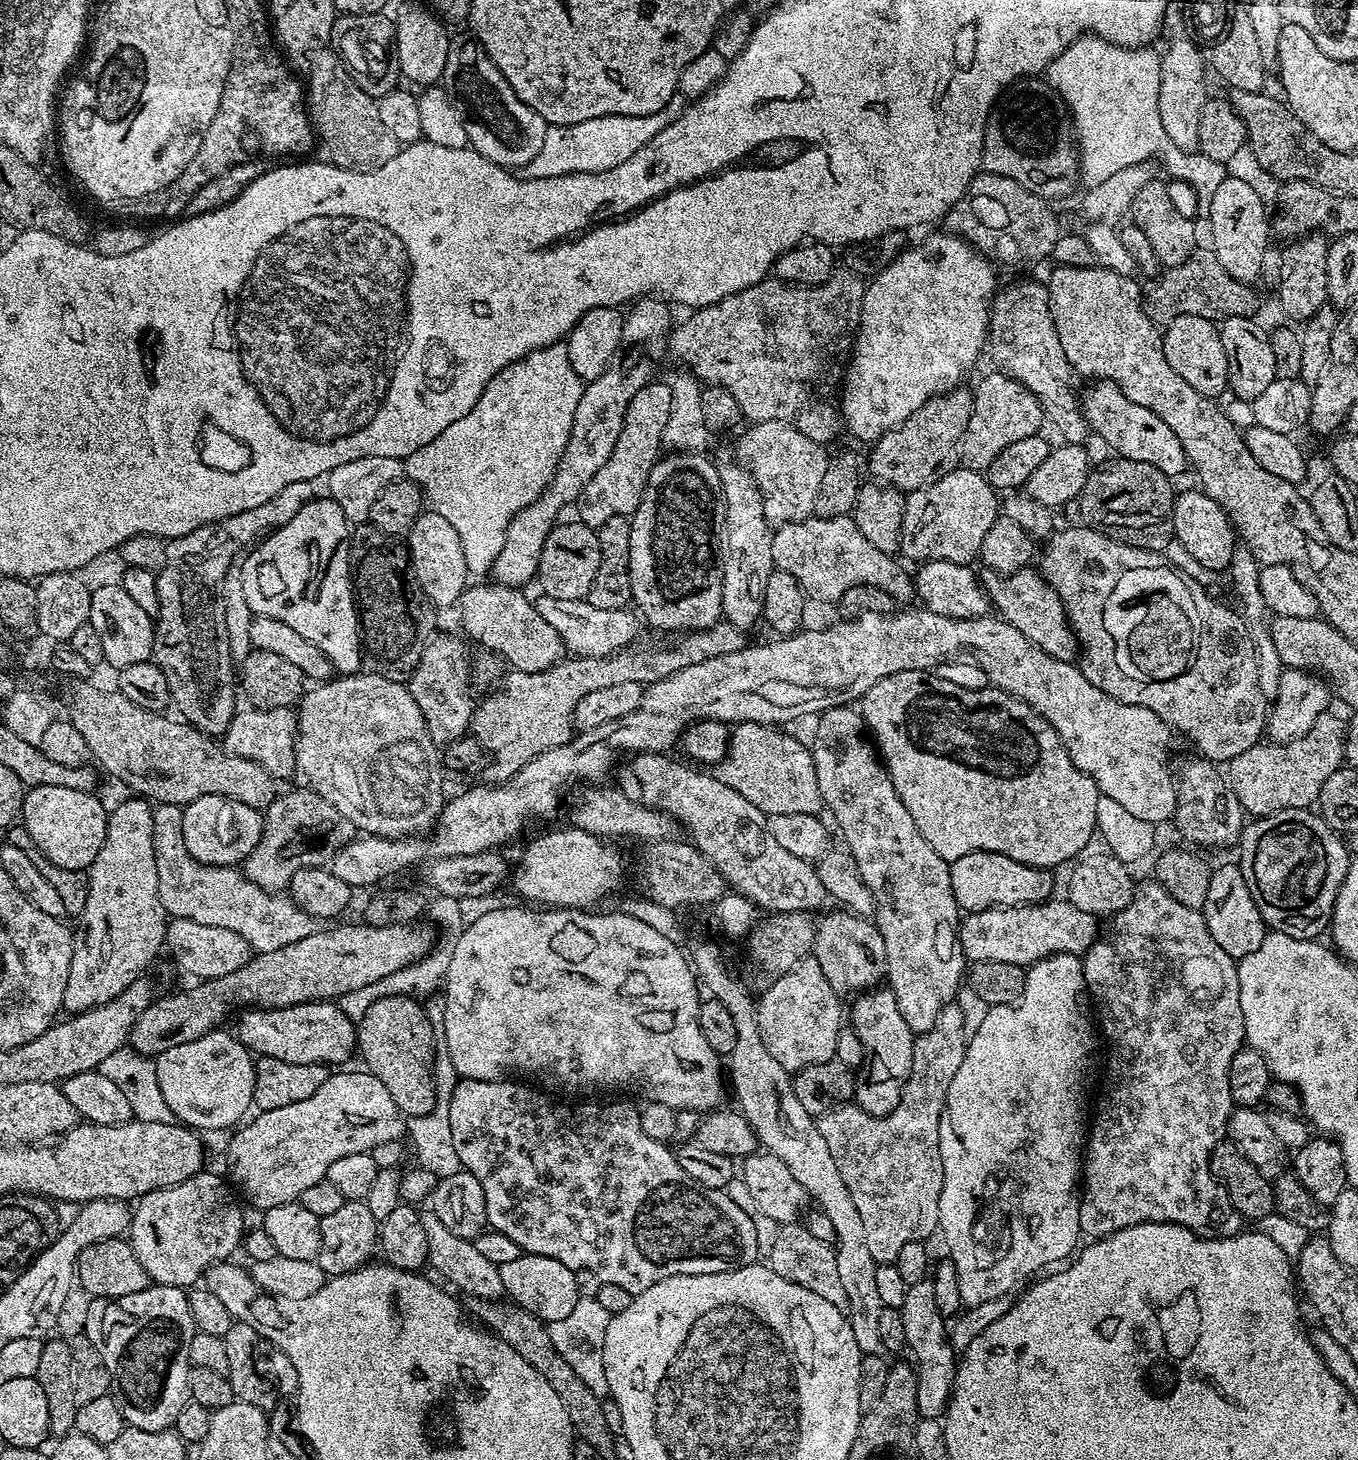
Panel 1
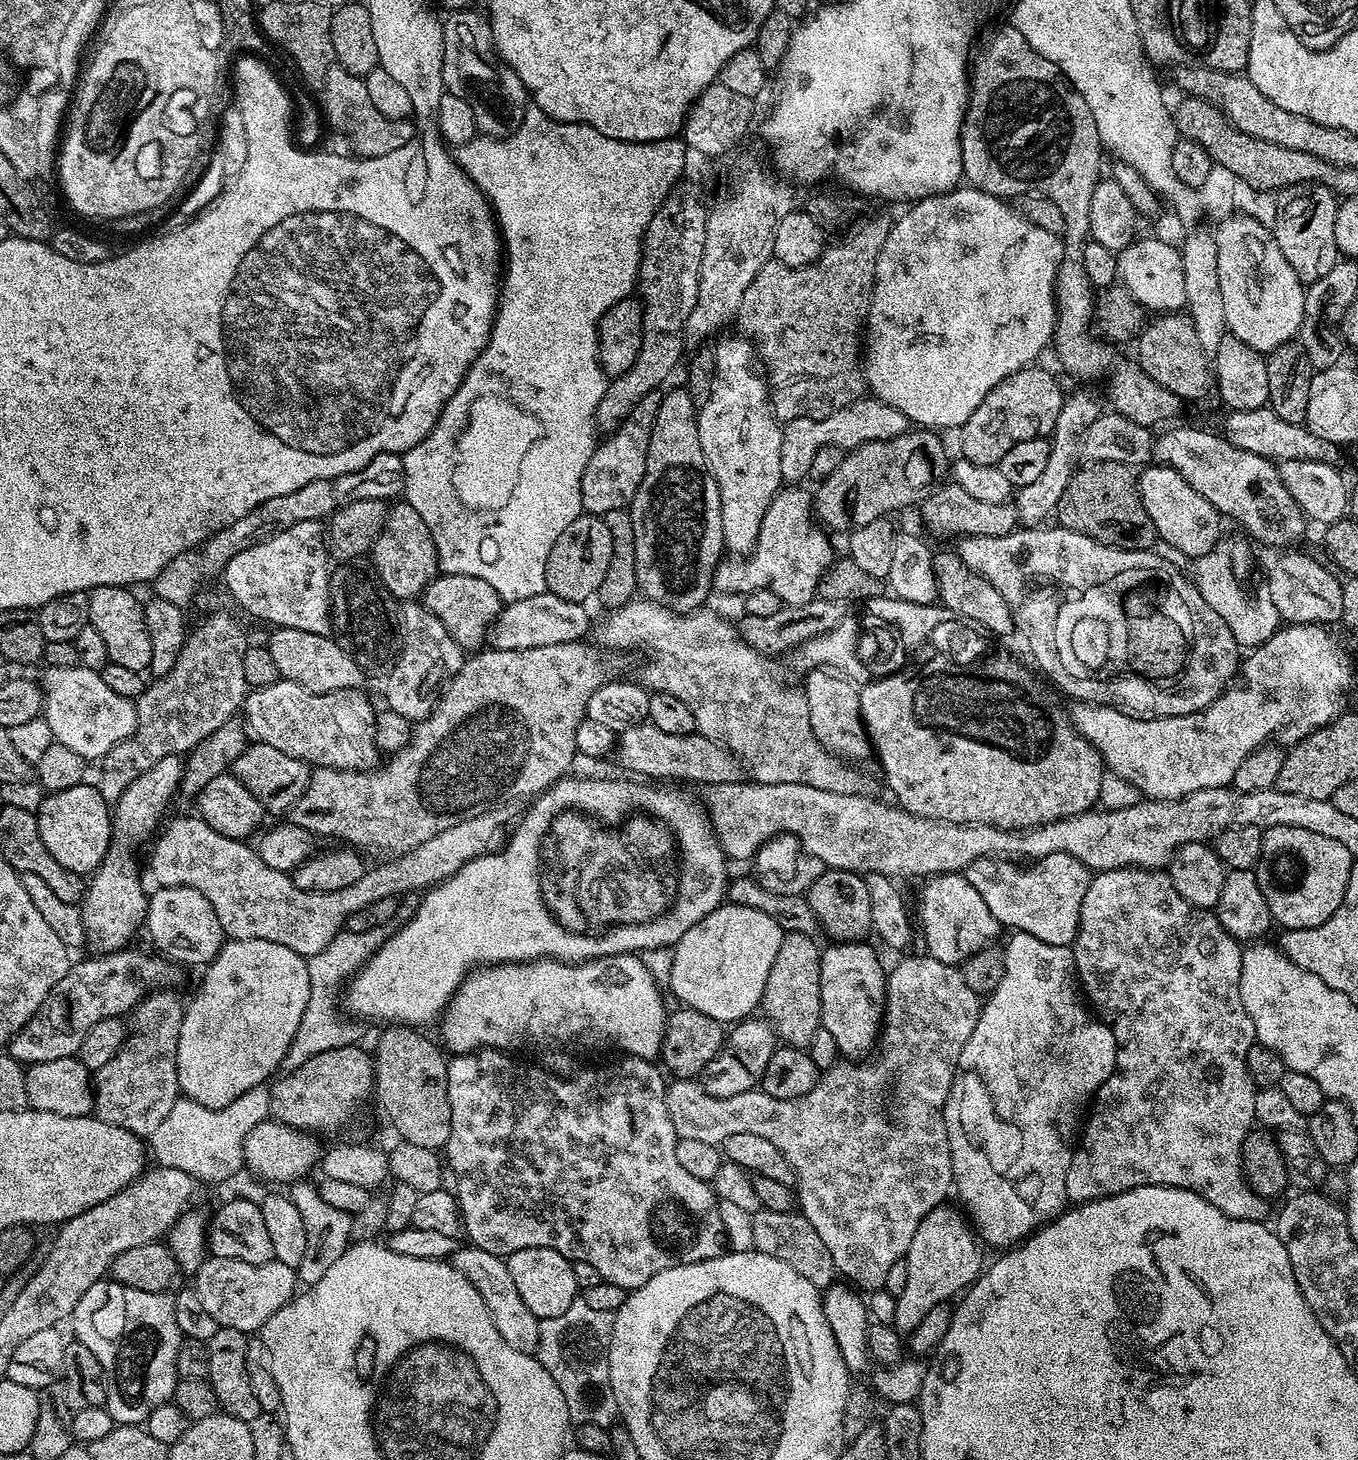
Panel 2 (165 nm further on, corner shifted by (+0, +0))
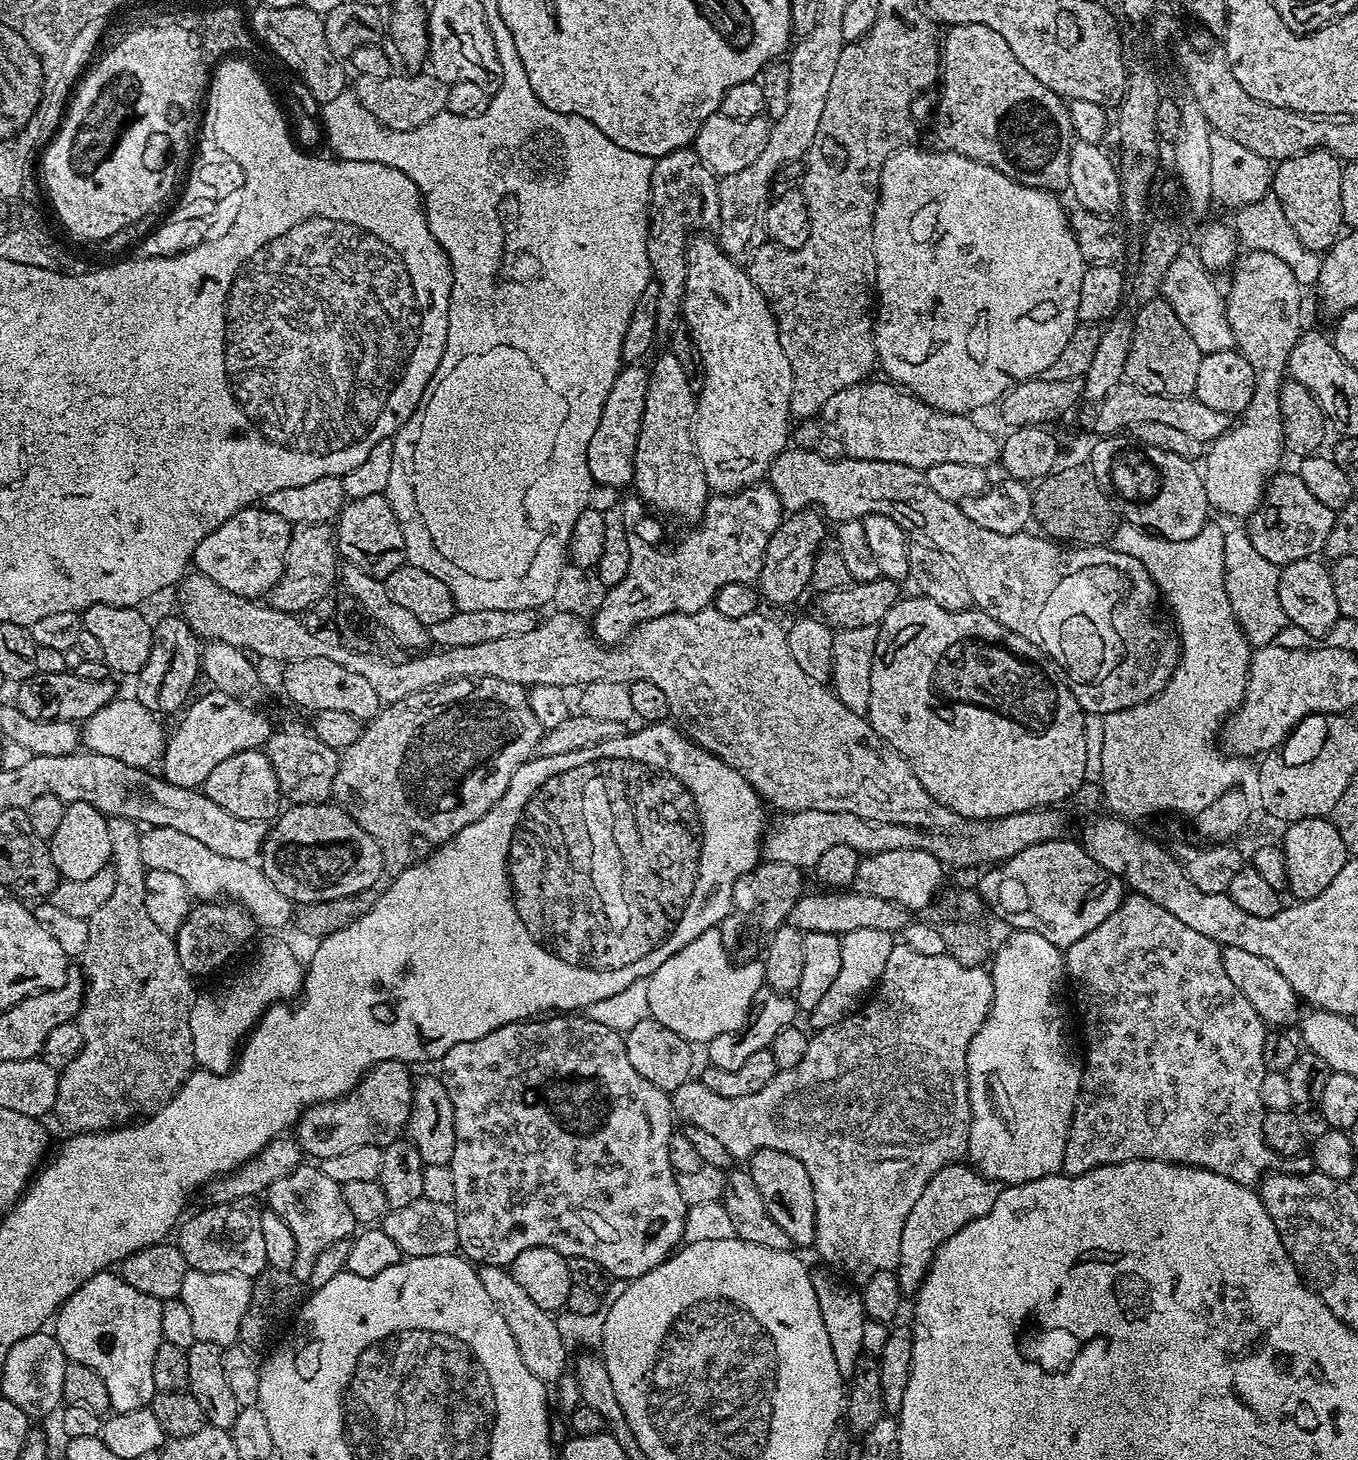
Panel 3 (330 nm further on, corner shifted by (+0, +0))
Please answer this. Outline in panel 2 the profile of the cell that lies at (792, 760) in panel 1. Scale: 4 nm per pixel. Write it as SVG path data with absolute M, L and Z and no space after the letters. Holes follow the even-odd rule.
M635 724L624 732L619 733L615 741L614 757L624 768L629 768L629 773L635 774L640 778L653 778L658 782L684 782L689 780L695 786L706 784L729 784L738 782L742 778L742 765L728 749L722 747L718 742L700 735L699 732L690 734L665 734L663 730L658 730L658 726L649 724Z

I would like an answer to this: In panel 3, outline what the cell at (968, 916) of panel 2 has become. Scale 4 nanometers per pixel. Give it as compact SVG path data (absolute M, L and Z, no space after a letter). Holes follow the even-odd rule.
M926 848L870 852L860 861L854 888L862 894L878 894L878 898L896 900L903 908L915 910L926 907L928 903L931 905L937 899L940 883L944 880L943 870L941 860Z

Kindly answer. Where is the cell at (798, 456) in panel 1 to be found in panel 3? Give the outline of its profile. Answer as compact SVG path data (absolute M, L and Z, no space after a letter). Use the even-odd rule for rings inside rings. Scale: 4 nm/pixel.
M877 378L869 379L867 382L861 382L850 386L846 390L838 390L838 394L834 394L834 398L830 398L830 402L826 402L822 416L825 421L834 429L837 436L846 446L846 452L853 460L877 460L878 462L898 462L905 464L911 468L918 468L927 470L930 466L934 466L938 462L966 462L966 466L978 466L982 469L987 469L988 464L996 464L1000 458L1000 444L995 440L986 429L980 424L975 424L973 417L968 414L961 414L959 412L940 412L937 408L932 408L926 402L922 402L911 392L901 390L897 385L891 382L885 382L883 379L876 380Z

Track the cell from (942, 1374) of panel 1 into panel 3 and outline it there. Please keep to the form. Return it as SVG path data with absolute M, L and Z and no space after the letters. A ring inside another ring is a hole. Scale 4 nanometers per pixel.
M964 1162L948 1164L930 1182L926 1182L926 1190L914 1202L910 1214L906 1214L906 1226L902 1226L902 1246L900 1247L900 1263L898 1279L905 1293L915 1293L932 1264L932 1257L941 1246L948 1241L962 1226L971 1220L982 1218L994 1206L1000 1188L996 1181L986 1180L975 1168Z

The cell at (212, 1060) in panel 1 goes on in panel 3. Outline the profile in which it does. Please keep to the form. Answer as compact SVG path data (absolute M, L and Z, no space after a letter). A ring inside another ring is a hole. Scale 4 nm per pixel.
M264 944L252 965L225 988L216 988L205 996L197 995L190 1010L190 1038L196 1064L205 1072L228 1072L236 1063L238 1049L256 1027L266 1009L299 997L306 975L296 952L288 944Z

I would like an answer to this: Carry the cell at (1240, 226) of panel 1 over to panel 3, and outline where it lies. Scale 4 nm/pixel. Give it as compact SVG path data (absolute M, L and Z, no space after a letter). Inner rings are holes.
M1250 250L1244 255L1231 273L1232 284L1226 290L1225 304L1235 349L1253 367L1254 397L1238 423L1211 441L1202 464L1209 505L1215 511L1218 509L1241 518L1251 516L1260 507L1267 481L1279 469L1280 456L1284 452L1281 386L1286 379L1290 351L1304 331L1302 286L1291 273L1290 266L1269 252Z

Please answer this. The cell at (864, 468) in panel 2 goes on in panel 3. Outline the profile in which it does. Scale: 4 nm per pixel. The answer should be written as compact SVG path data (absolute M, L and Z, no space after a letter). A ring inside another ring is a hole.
M811 508L785 515L781 520L770 542L766 542L758 581L758 591L767 603L769 600L772 604L792 604L804 591L809 591L814 558L826 544L824 524L825 517Z

